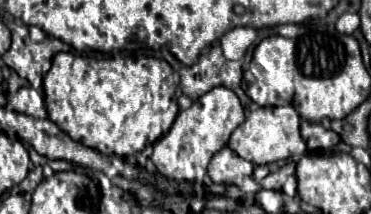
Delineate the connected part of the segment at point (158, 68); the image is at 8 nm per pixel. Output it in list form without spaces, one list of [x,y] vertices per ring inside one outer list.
[[[58,53],[52,59],[52,67],[46,73],[44,103],[48,109],[48,119],[54,121],[62,131],[66,131],[74,141],[96,149],[102,155],[130,157],[142,151],[146,145],[158,141],[174,123],[178,115],[178,103],[174,99],[178,89],[174,69],[154,57],[132,57],[132,55],[110,55],[104,59]]]

